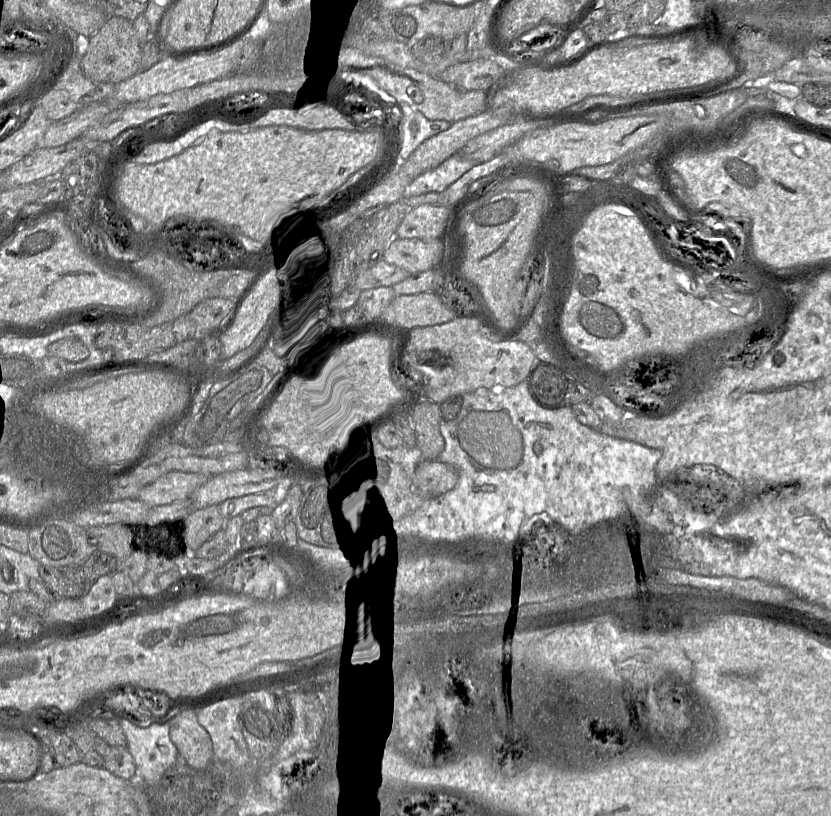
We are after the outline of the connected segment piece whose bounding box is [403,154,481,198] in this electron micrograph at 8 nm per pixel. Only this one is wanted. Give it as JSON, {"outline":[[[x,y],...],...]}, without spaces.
{"outline":[[[453,154],[438,167],[415,178],[403,192],[403,197],[415,197],[428,192],[442,193],[474,166],[481,164],[463,155]]]}

